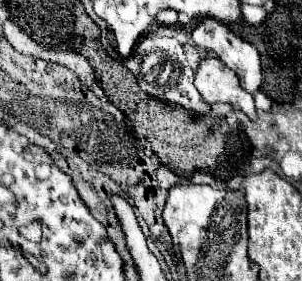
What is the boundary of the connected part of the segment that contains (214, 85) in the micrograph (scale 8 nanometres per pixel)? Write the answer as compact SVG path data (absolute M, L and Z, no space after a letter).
M205 58L195 74L195 86L207 104L227 102L243 110L251 120L257 120L253 96L249 96L249 92L239 86L235 72L221 64L221 60Z

